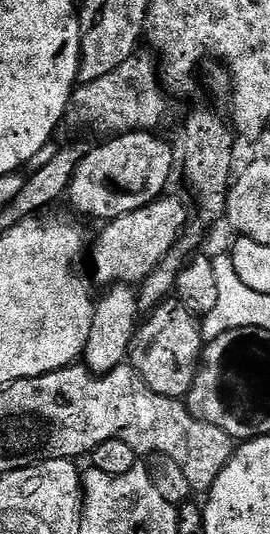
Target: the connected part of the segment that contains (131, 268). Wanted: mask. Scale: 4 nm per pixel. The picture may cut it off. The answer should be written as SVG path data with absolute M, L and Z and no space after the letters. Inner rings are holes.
M164 195L143 209L133 210L102 225L103 233L95 240L96 285L138 285L161 263L165 254L184 235L189 223L186 202L171 195Z

